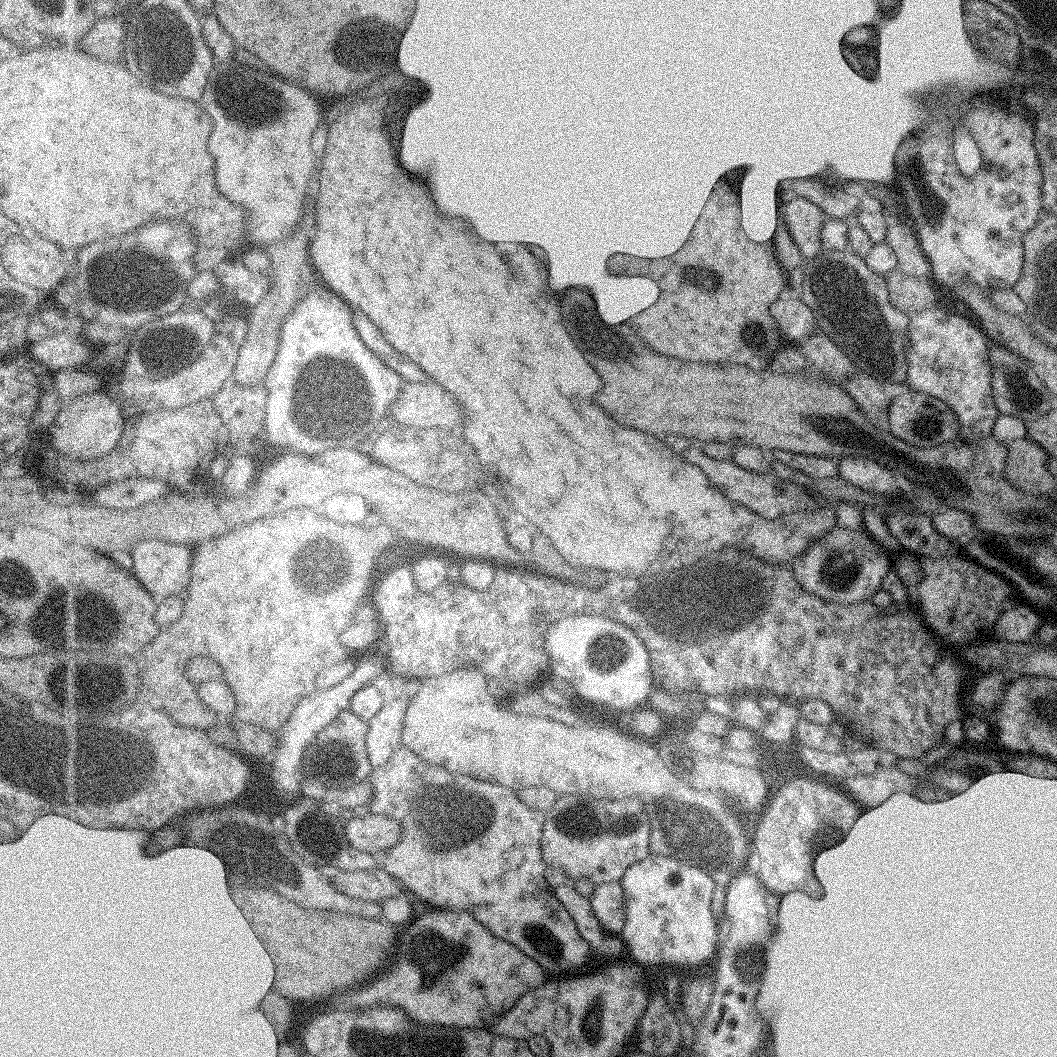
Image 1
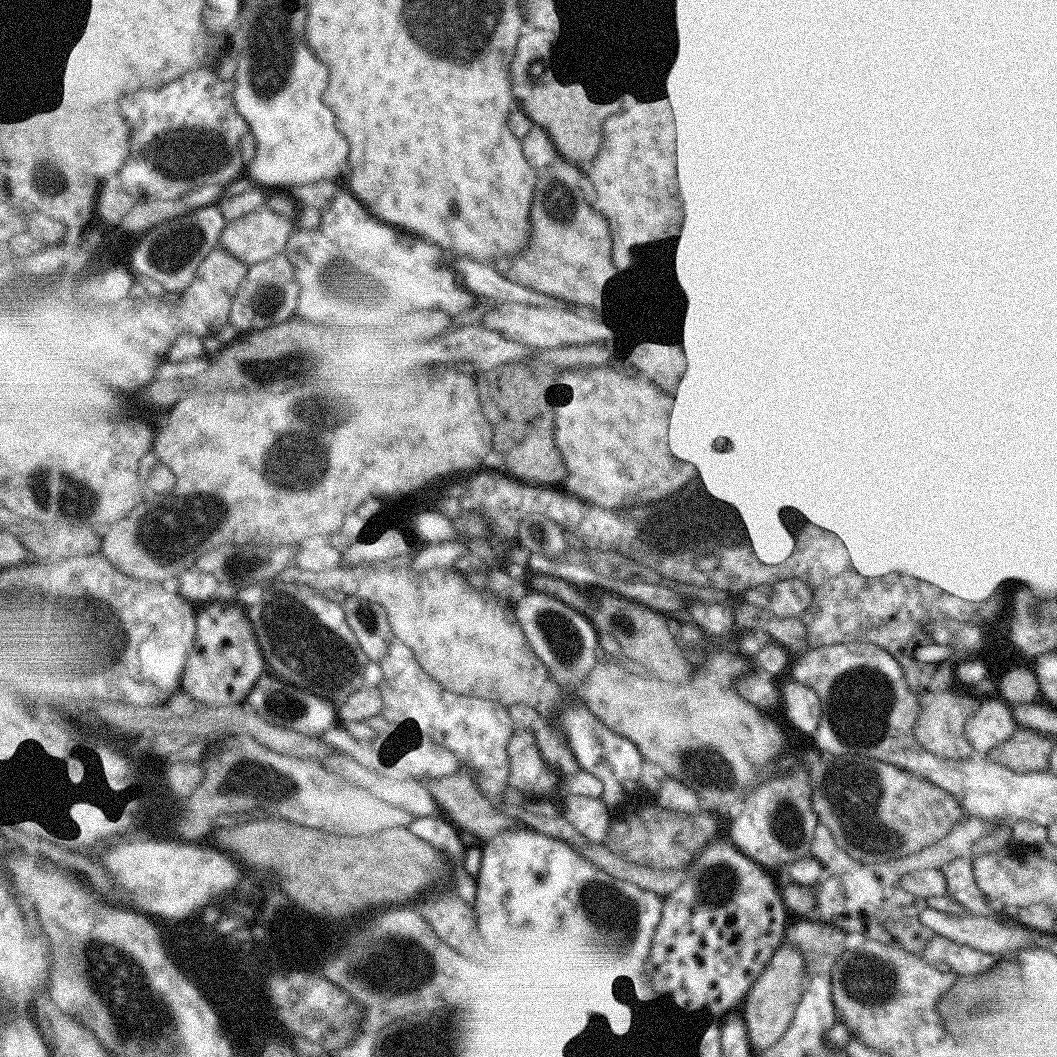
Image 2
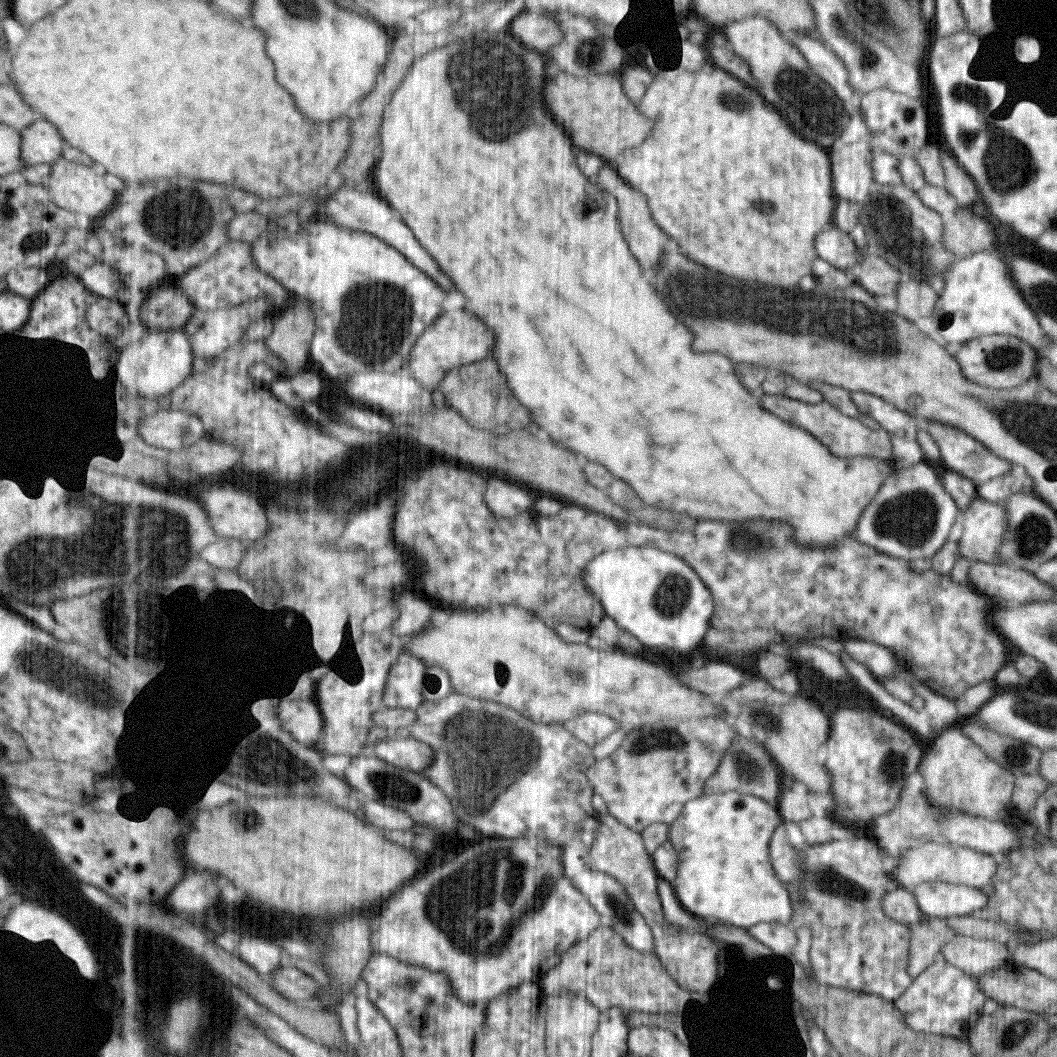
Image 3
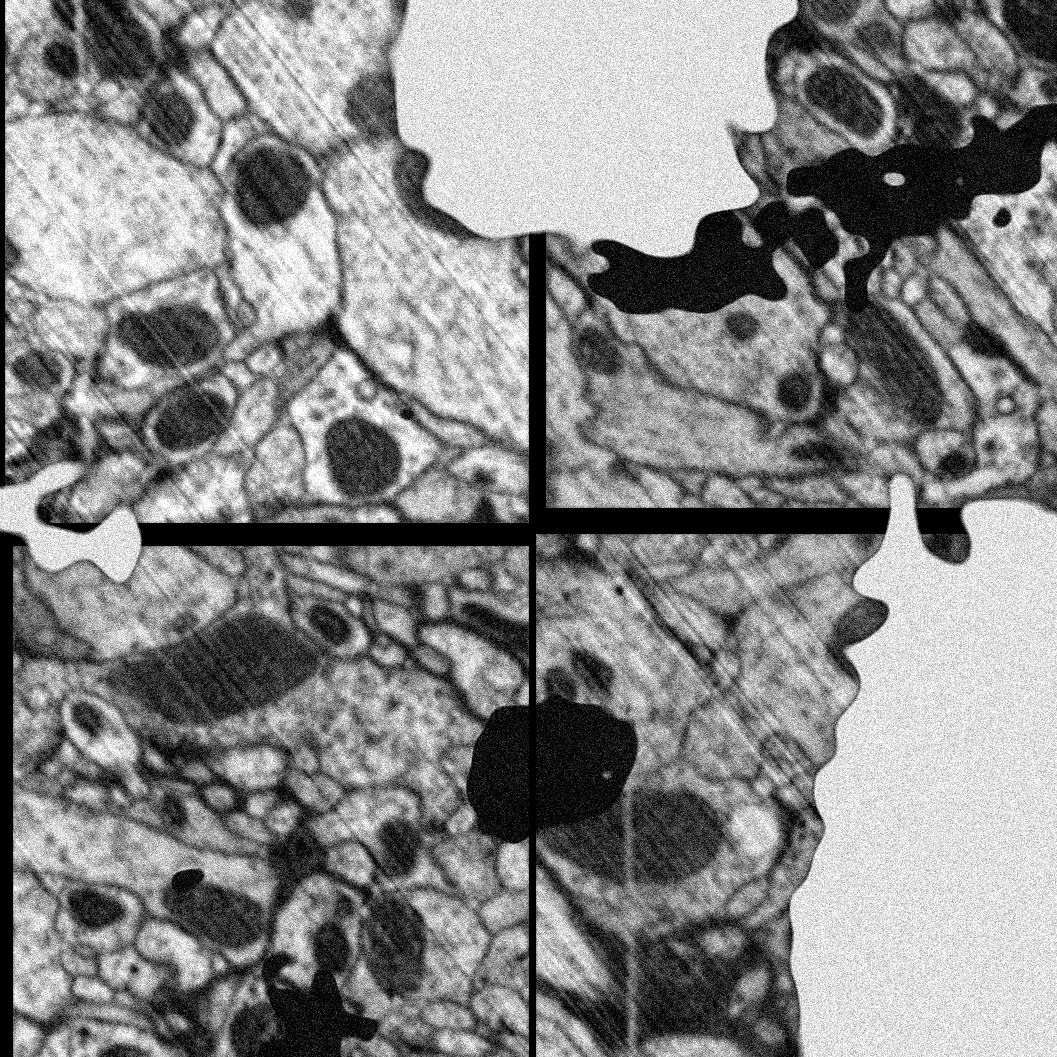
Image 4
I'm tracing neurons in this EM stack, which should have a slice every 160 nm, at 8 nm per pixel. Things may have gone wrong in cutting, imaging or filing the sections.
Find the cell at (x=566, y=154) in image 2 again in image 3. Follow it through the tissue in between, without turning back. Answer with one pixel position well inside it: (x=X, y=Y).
(x=603, y=120)

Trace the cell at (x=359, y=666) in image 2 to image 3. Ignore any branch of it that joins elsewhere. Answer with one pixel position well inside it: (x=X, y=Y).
(x=405, y=690)

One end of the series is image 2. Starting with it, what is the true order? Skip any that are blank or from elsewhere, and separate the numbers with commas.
2, 4, 1, 3

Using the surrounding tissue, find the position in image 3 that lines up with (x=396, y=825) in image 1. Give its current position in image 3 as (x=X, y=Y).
(x=455, y=758)

